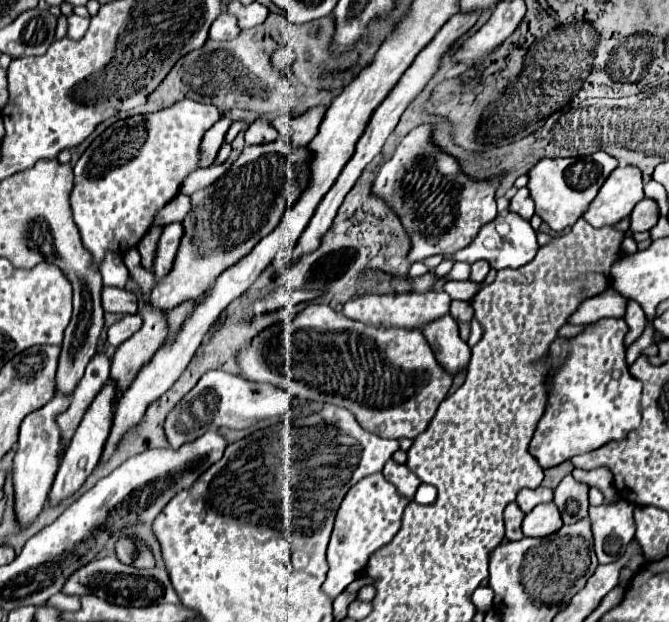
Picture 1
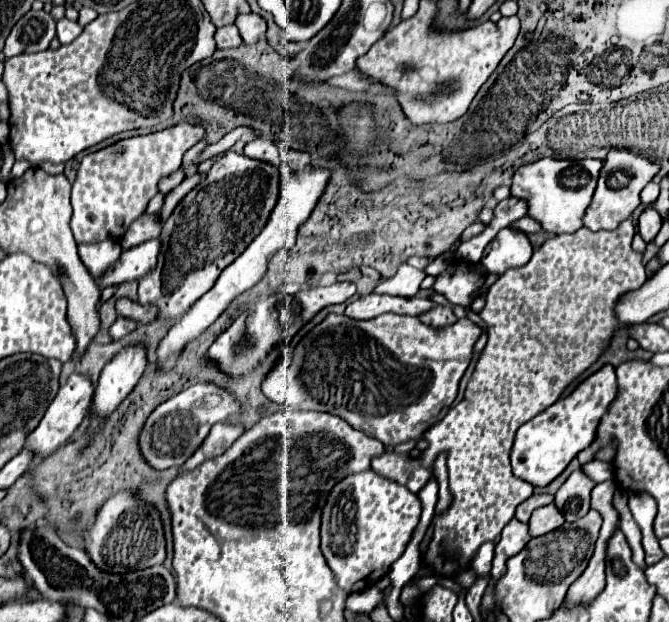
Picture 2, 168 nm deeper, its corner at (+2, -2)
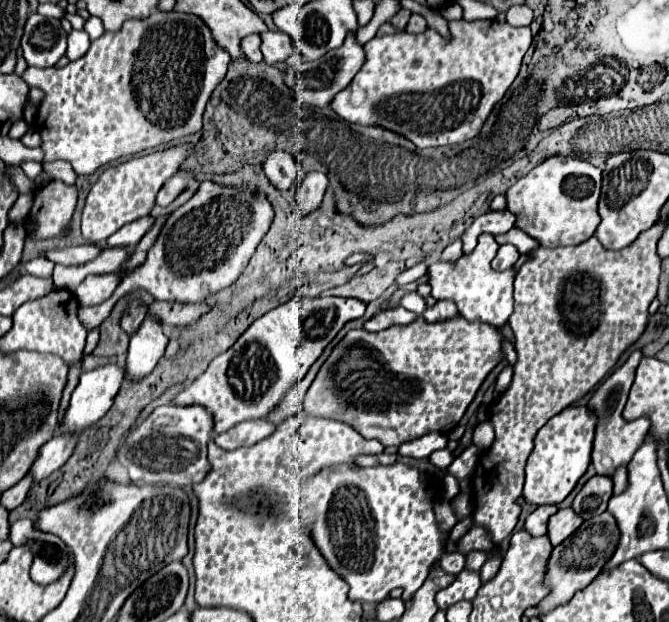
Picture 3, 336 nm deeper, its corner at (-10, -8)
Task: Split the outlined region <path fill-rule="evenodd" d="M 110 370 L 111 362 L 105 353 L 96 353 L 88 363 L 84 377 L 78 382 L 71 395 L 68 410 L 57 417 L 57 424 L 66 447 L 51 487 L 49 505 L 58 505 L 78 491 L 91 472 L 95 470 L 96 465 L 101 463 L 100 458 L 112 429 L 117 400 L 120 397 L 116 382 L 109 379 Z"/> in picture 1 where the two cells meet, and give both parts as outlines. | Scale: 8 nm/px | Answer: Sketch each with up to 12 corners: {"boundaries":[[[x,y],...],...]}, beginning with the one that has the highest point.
{"boundaries":[[[105,353],[91,358],[57,424],[69,444],[87,406],[110,377]],[[108,379],[66,445],[49,495],[58,505],[101,463],[119,388]]]}

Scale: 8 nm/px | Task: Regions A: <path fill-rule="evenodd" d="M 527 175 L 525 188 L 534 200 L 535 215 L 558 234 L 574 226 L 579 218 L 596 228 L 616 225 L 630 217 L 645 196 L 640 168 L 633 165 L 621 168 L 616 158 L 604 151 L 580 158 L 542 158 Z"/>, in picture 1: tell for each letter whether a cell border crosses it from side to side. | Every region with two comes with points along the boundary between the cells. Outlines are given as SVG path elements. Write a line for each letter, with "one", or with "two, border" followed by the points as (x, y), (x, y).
A: two, border (618, 164), (597, 190), (596, 195), (583, 213), (583, 217)

